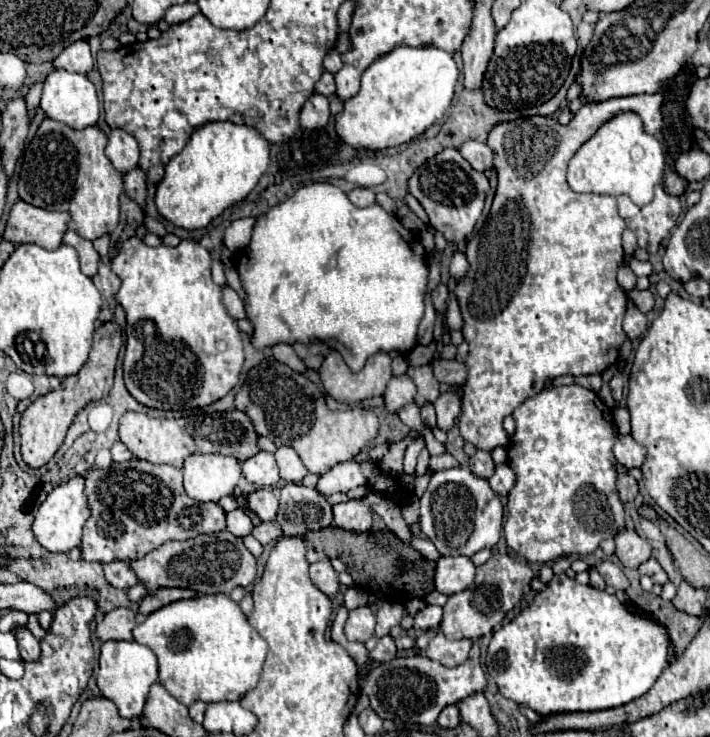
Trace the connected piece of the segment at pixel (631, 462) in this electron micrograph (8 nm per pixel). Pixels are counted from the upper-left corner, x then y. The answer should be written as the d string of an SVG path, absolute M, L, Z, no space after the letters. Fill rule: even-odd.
M618 436L614 444L614 456L626 468L640 468L646 458L646 450L644 446L636 444L632 436Z

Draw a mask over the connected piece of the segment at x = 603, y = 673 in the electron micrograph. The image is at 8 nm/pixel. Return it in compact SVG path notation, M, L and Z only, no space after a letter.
M556 574L526 610L494 632L486 652L486 668L506 698L542 716L596 712L624 706L646 694L668 666L668 648L668 630L656 620L630 612L614 594L578 584L566 574Z

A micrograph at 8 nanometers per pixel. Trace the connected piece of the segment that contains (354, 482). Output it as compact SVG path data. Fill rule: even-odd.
M342 462L320 476L318 490L320 494L330 496L334 492L348 492L352 488L358 488L360 484L364 484L364 474L360 470L360 464Z

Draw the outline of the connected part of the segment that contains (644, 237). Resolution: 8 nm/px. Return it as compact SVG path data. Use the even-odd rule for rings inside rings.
M656 186L654 200L646 206L636 206L628 196L618 196L620 216L626 226L638 236L638 246L650 254L658 252L660 242L676 226L682 212L680 200L664 192L664 186Z

